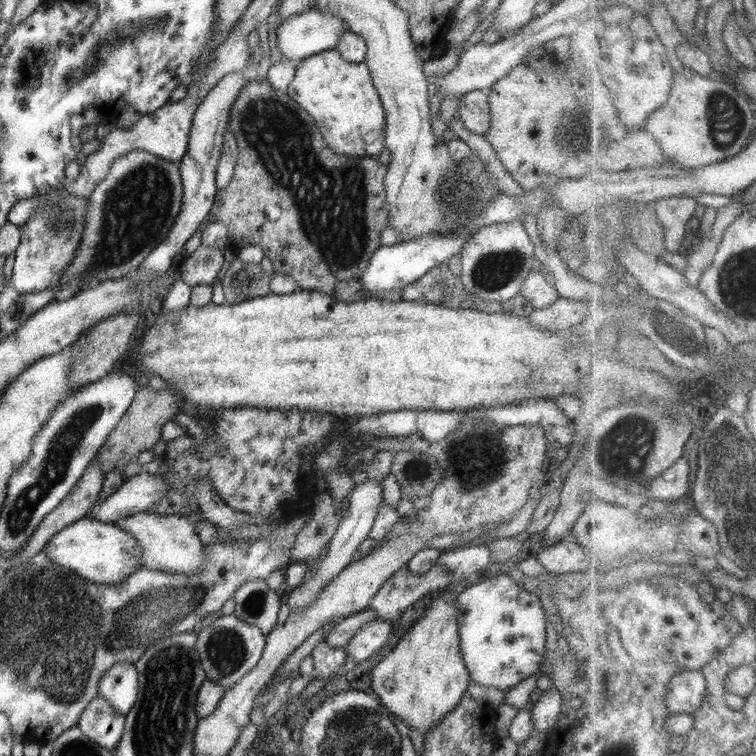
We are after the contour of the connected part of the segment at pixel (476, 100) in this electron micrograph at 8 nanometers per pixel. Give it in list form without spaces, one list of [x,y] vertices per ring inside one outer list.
[[[475,90],[461,95],[457,116],[466,130],[474,134],[485,135],[491,126],[487,92]]]

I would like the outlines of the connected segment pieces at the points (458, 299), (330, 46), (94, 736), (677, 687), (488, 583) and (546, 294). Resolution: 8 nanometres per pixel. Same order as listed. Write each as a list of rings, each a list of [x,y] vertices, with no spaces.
[[[447,263],[438,264],[423,274],[416,282],[401,290],[404,300],[418,300],[458,310],[482,310],[488,312],[488,302],[482,297],[464,290],[461,278],[452,273]]]
[[[310,8],[302,13],[289,16],[276,29],[276,48],[286,59],[299,62],[302,59],[326,50],[335,50],[340,35],[348,31],[341,16],[335,16],[318,8]]]
[[[98,695],[82,711],[76,725],[92,742],[112,750],[124,732],[124,720],[110,701]]]
[[[684,670],[670,684],[669,707],[673,713],[695,713],[708,694],[708,677],[703,670]]]
[[[506,573],[494,574],[483,581],[466,587],[457,596],[457,623],[461,657],[468,669],[470,680],[480,686],[507,693],[524,679],[540,672],[545,660],[546,613],[539,595],[518,586]]]
[[[536,269],[528,273],[519,290],[519,294],[528,299],[536,309],[545,309],[556,304],[562,293],[553,286],[549,275]]]

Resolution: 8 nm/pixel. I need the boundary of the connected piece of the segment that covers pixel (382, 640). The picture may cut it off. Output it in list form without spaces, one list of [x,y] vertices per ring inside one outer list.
[[[377,617],[350,639],[344,647],[346,656],[352,658],[356,664],[368,660],[388,642],[390,634],[392,634],[392,622]]]

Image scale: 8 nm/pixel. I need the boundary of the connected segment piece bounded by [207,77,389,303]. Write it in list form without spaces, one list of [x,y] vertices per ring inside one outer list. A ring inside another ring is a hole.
[[[260,77],[248,81],[232,103],[229,130],[236,137],[238,158],[230,185],[214,199],[208,222],[226,224],[230,248],[257,244],[264,258],[273,262],[274,273],[291,276],[304,290],[320,291],[346,303],[368,299],[359,280],[375,249],[382,246],[381,232],[389,226],[383,181],[387,166],[377,157],[346,156],[328,148],[308,111]]]

